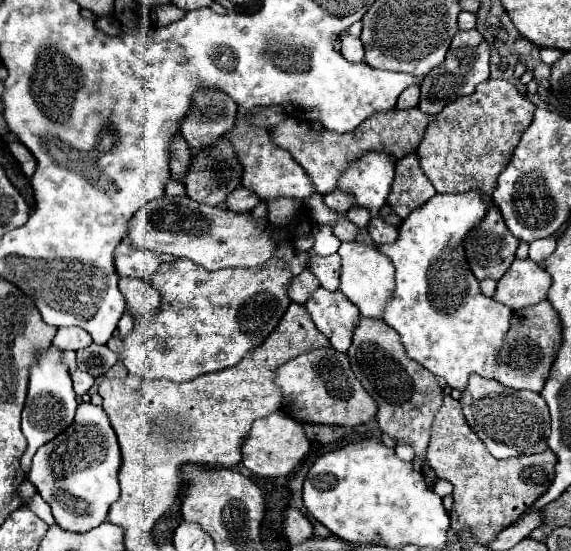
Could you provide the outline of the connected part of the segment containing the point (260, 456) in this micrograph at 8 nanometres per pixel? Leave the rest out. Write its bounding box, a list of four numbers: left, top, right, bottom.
[242,413,310,477]

